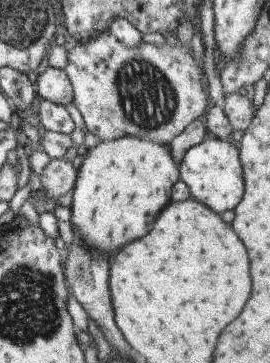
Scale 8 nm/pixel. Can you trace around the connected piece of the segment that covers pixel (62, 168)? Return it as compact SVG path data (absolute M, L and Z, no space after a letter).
M51 159L36 179L39 192L57 204L57 198L65 192L71 192L76 179L76 170L70 162L61 159Z

